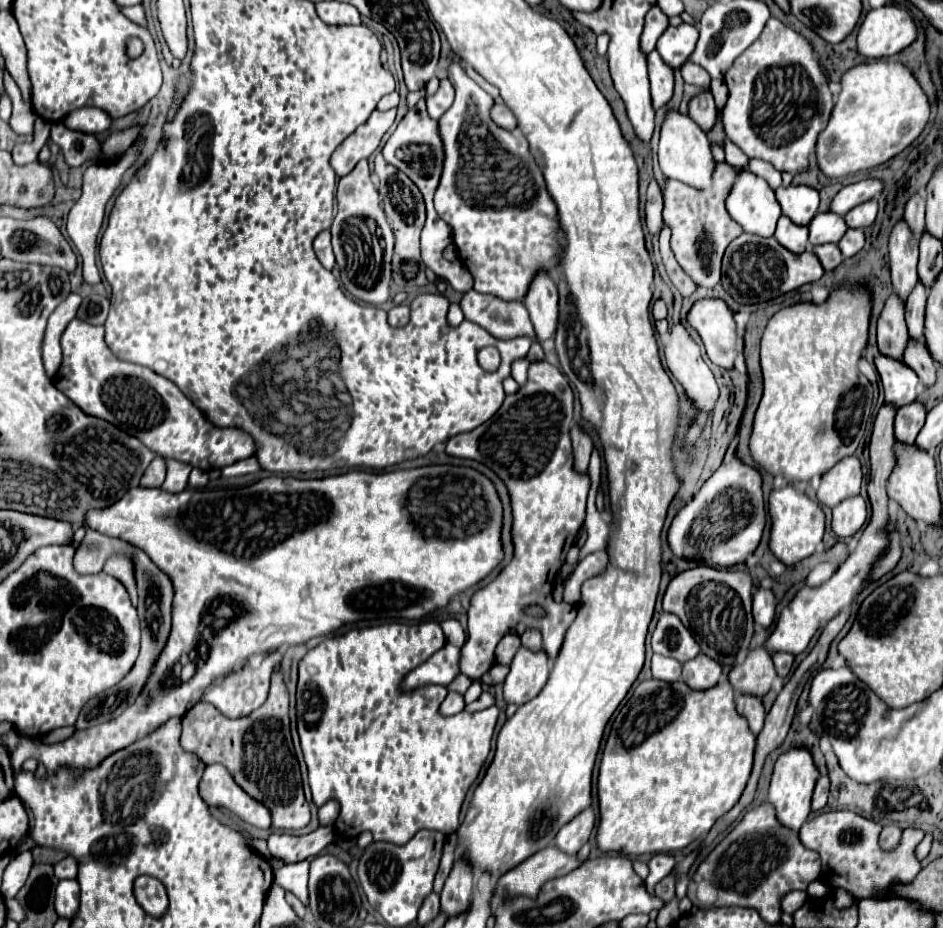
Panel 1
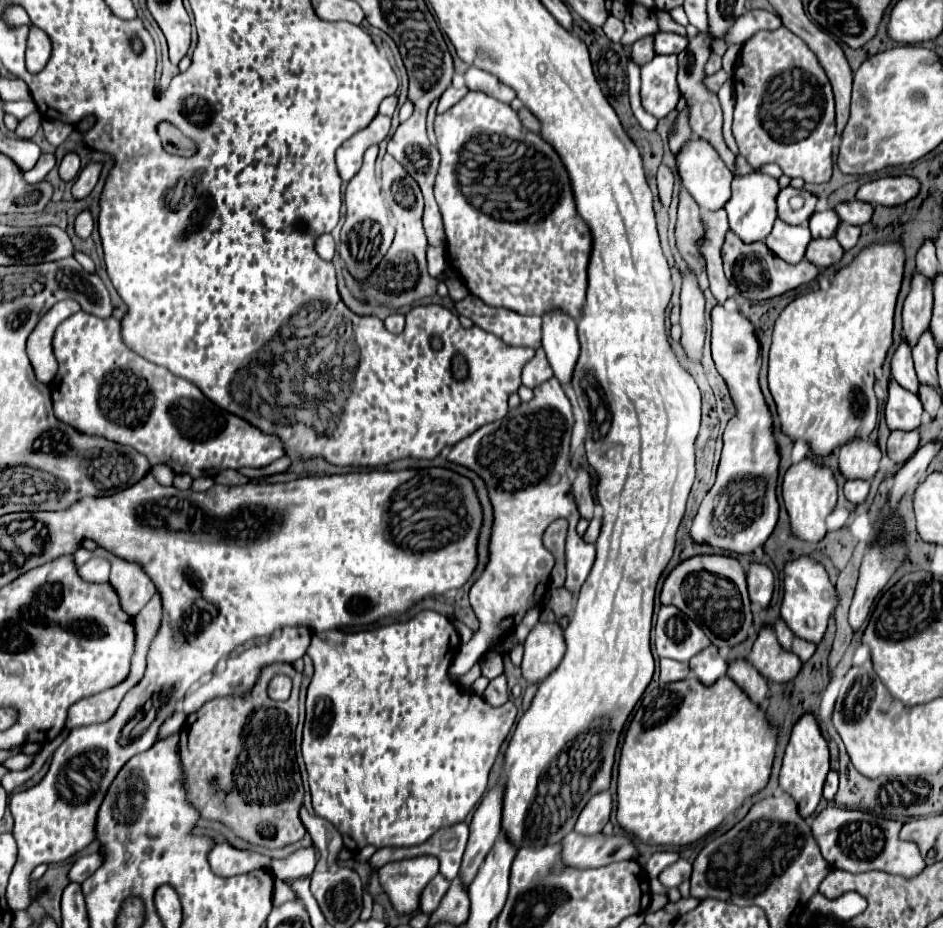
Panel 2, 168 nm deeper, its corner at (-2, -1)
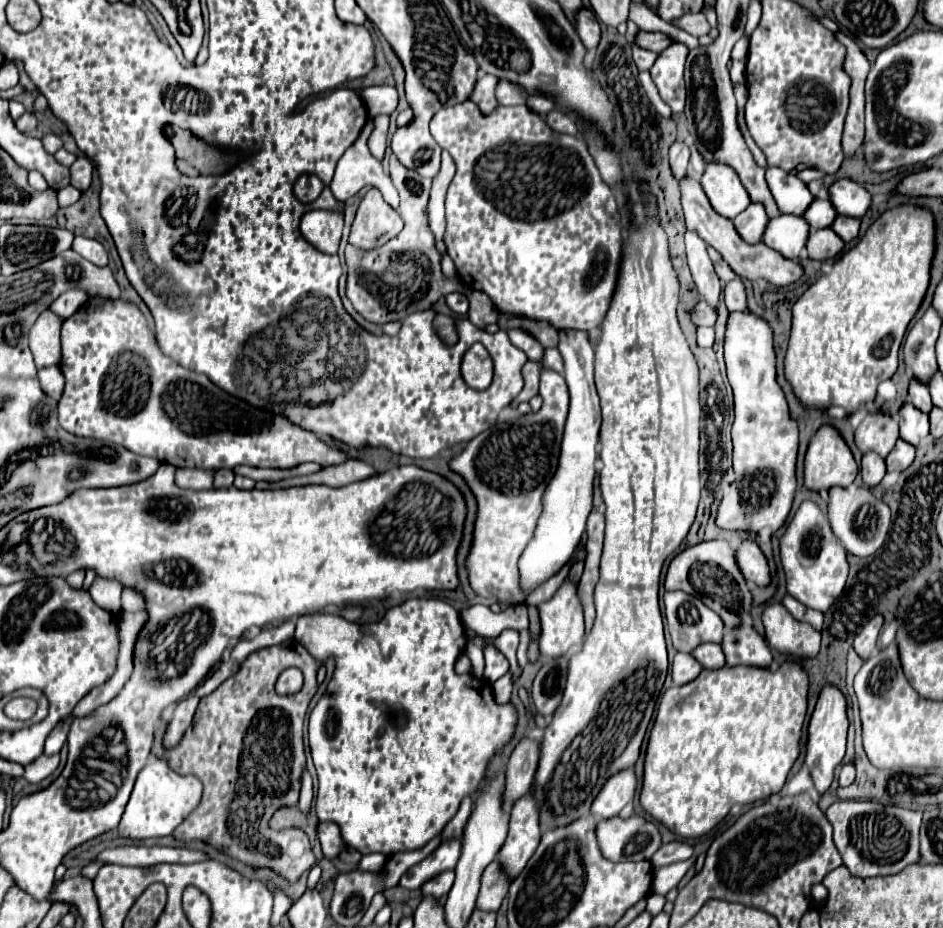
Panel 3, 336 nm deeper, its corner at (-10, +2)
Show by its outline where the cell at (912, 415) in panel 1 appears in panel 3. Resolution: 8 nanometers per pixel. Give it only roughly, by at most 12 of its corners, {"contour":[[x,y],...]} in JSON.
{"contour":[[897,440],[885,458],[887,472],[903,472],[915,458],[915,448]]}

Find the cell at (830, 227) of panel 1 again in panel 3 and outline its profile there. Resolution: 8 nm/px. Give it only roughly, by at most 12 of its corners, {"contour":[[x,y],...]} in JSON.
{"contour":[[815,198],[803,218],[817,228],[829,228],[837,212],[829,200]]}

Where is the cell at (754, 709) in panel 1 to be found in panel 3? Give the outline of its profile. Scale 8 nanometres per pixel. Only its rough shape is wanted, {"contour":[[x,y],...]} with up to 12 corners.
{"contour":[[753,626],[727,630],[721,646],[733,662],[759,668],[771,650]]}

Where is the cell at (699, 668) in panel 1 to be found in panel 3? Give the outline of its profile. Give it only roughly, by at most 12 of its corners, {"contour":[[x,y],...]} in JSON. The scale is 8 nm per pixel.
{"contour":[[703,644],[691,652],[703,668],[725,666],[719,644]]}

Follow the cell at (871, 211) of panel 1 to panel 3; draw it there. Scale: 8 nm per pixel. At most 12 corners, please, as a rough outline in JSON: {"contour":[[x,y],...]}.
{"contour":[[851,178],[829,186],[837,214],[861,218],[871,194]]}

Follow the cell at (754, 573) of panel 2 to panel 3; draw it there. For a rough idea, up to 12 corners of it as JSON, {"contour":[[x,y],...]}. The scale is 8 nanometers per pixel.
{"contour":[[753,540],[735,548],[743,578],[769,584],[767,560]]}

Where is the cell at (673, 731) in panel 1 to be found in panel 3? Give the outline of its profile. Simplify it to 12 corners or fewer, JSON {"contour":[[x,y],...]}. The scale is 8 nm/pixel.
{"contour":[[795,660],[661,696],[641,806],[679,836],[777,794],[801,752]]}

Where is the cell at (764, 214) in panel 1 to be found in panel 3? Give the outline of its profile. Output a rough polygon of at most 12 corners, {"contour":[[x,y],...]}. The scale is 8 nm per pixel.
{"contour":[[751,204],[733,224],[747,244],[761,242],[769,218]]}

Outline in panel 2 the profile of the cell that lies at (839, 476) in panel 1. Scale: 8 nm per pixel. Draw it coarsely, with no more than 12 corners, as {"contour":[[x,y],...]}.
{"contour":[[853,439],[839,451],[845,481],[871,479],[881,451],[869,439]]}

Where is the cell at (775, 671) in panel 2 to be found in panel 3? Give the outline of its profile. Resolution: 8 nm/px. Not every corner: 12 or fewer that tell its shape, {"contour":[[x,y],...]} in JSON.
{"contour":[[783,604],[763,610],[765,640],[789,658],[817,656],[821,632]]}

